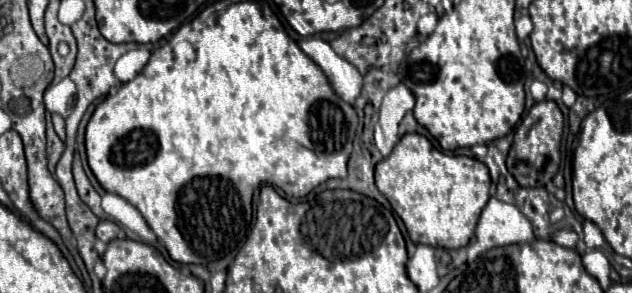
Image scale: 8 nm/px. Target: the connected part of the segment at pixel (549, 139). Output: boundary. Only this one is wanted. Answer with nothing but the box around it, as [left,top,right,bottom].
[506,100,564,188]

